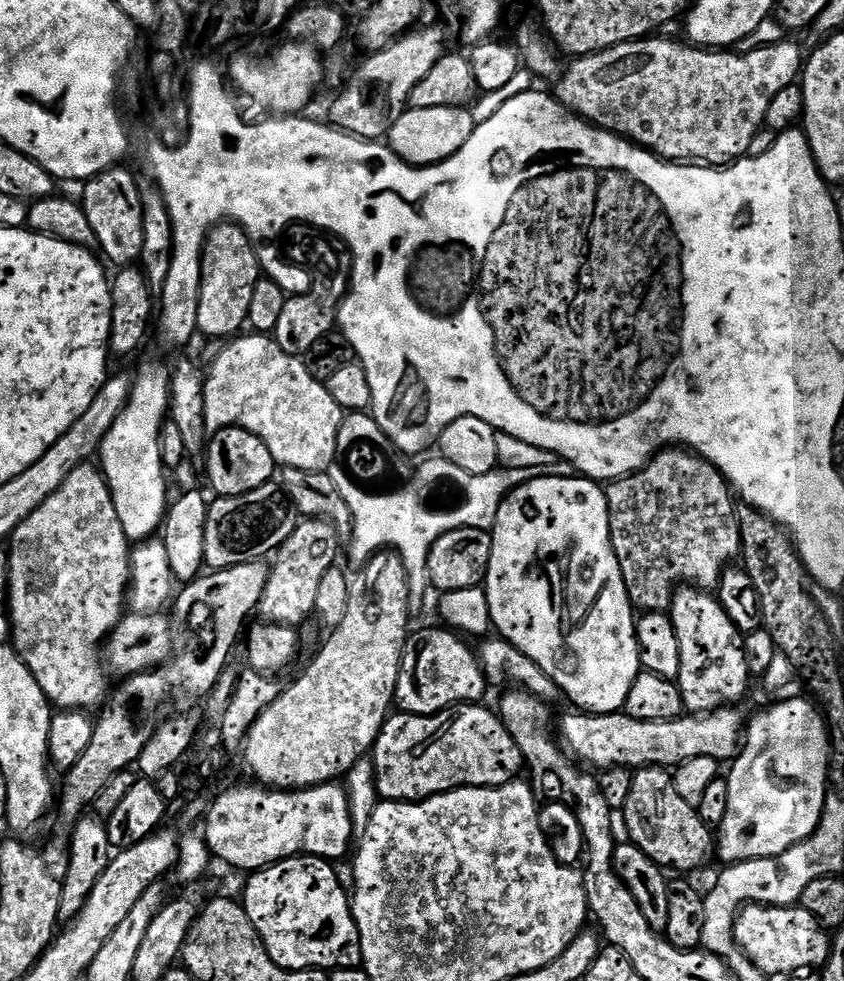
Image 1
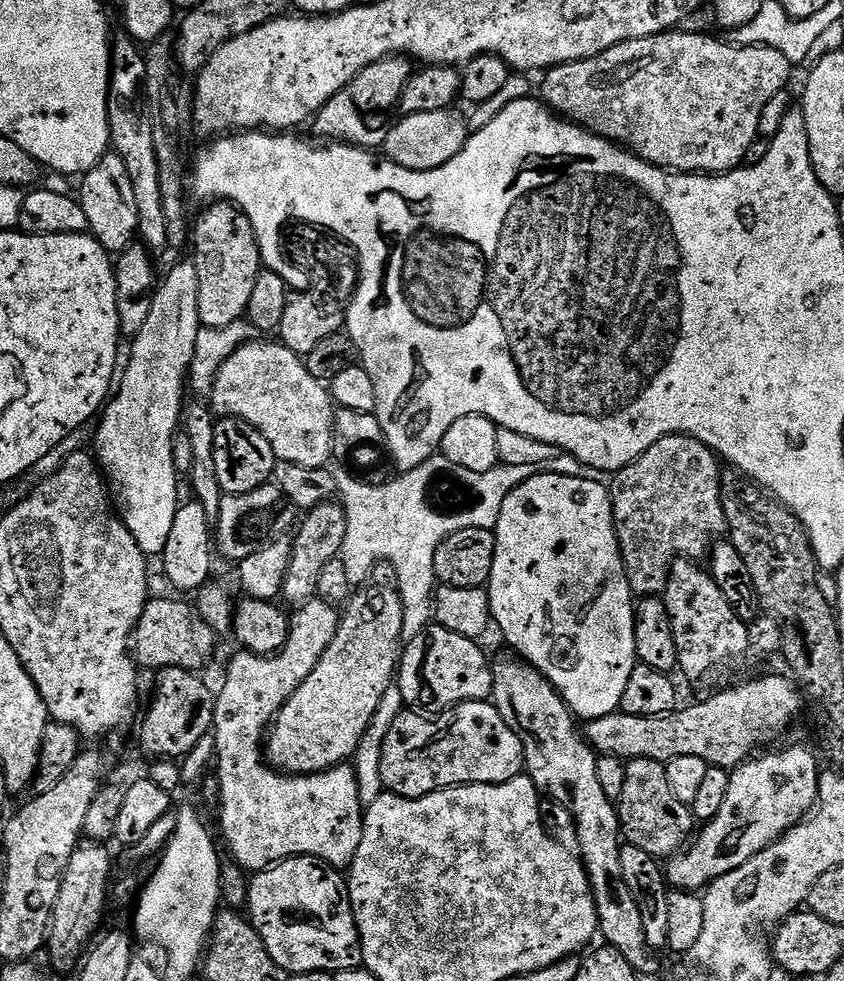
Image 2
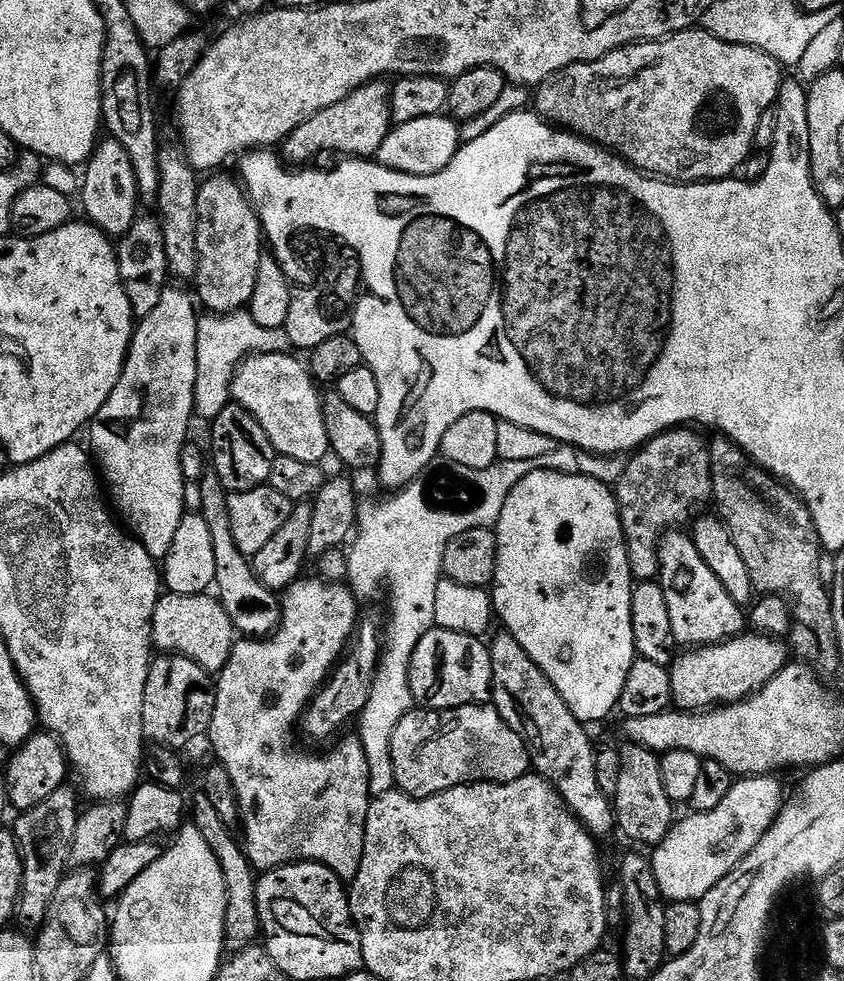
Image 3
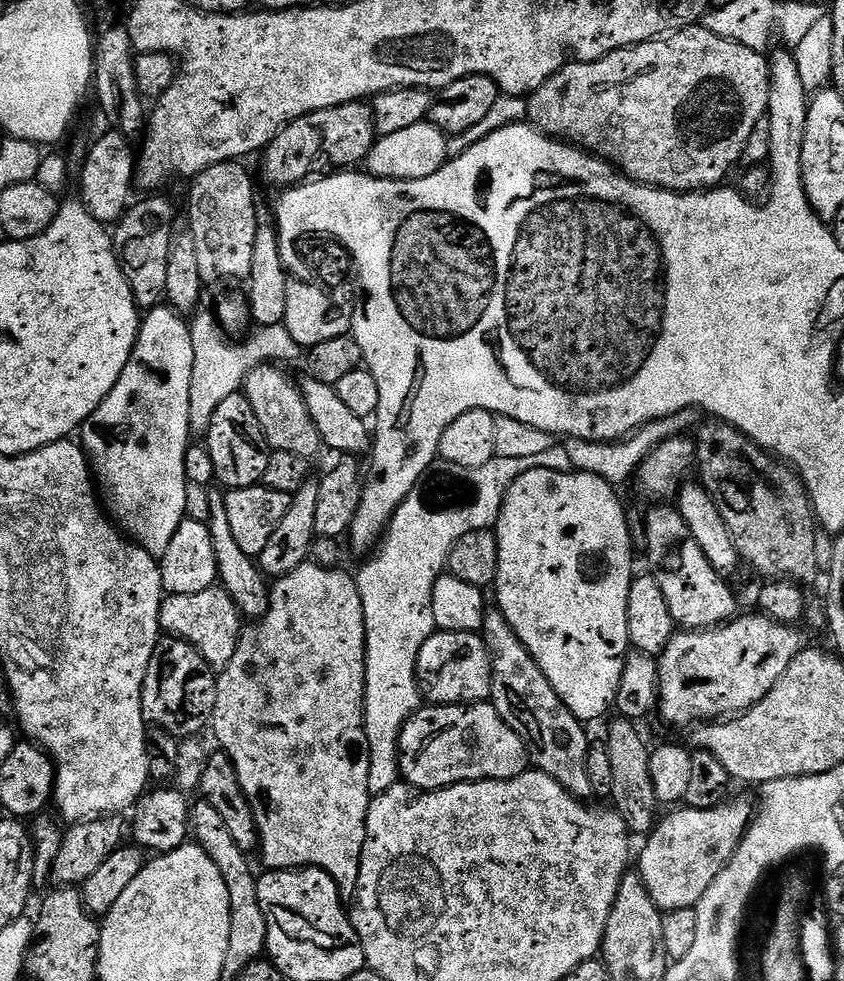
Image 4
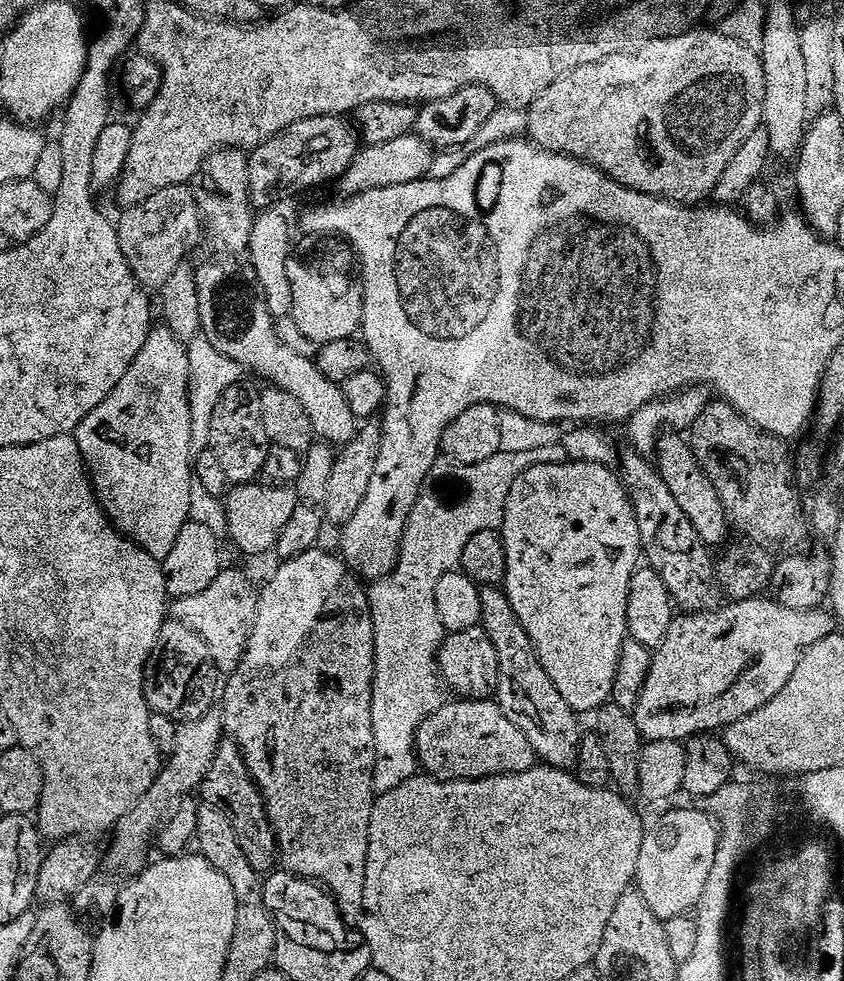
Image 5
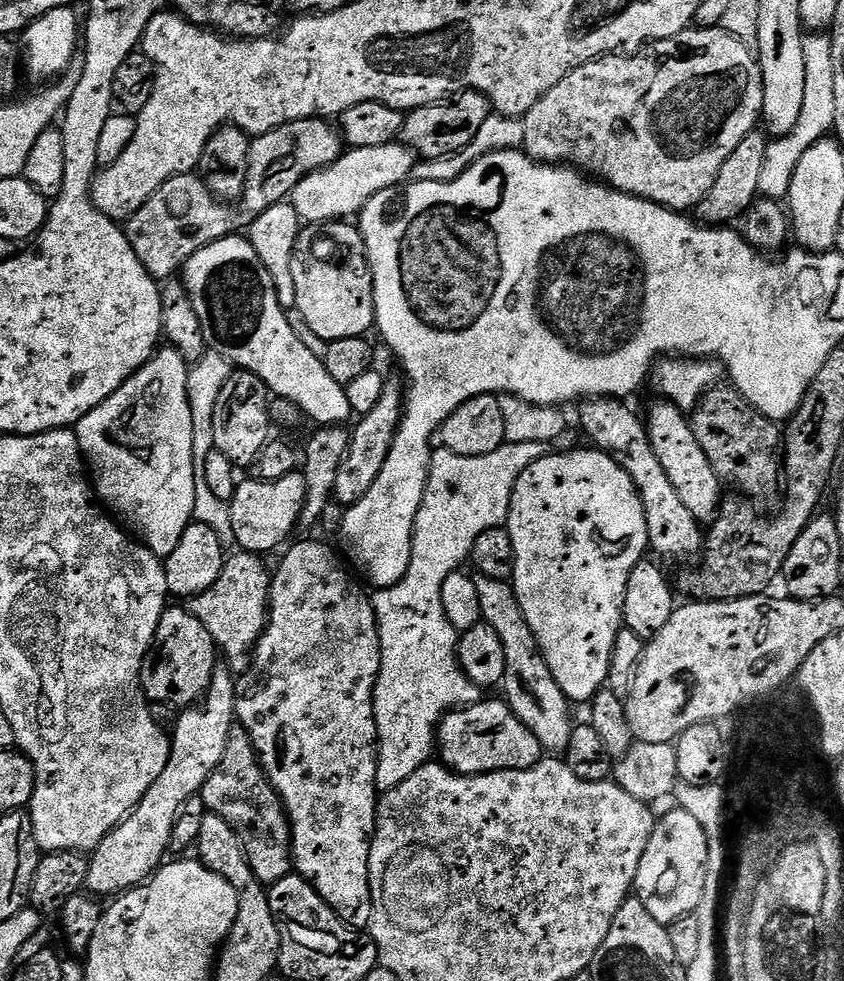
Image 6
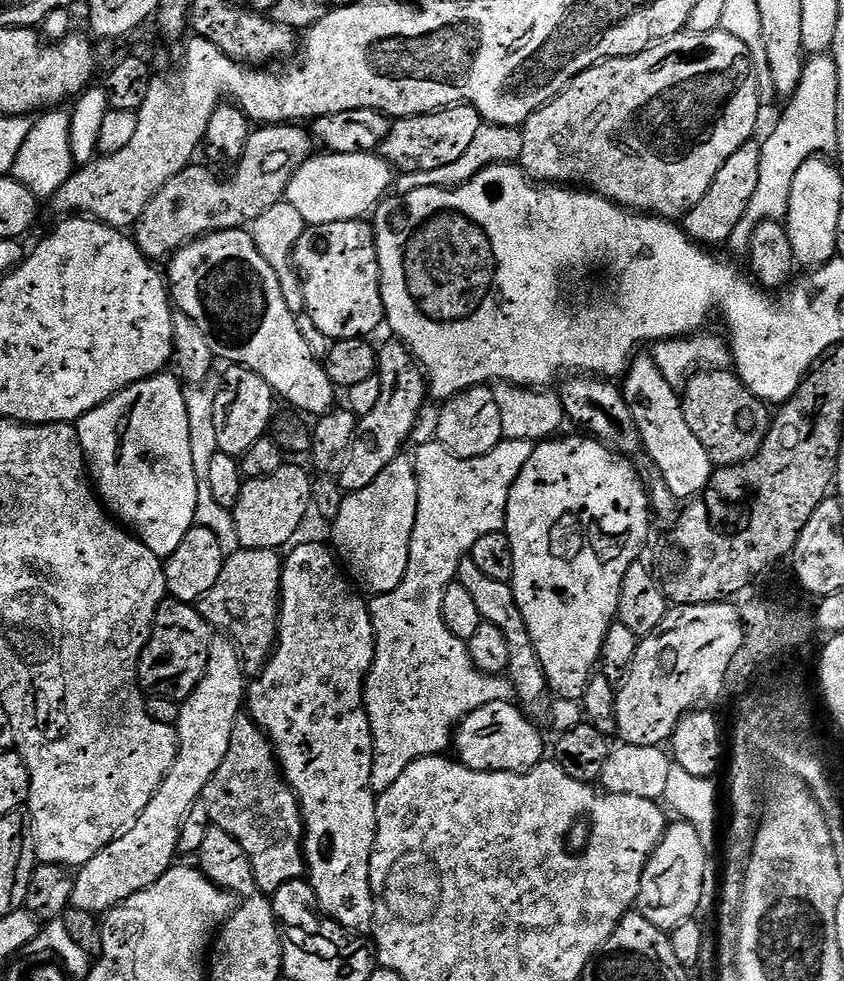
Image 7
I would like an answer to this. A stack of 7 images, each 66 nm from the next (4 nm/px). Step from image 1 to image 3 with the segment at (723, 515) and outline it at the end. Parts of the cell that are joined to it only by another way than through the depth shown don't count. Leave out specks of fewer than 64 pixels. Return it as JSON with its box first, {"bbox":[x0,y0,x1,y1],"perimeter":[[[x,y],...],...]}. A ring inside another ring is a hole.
{"bbox":[614,426,713,582],"perimeter":[[[688,426],[670,428],[667,432],[658,434],[625,463],[622,478],[618,478],[614,486],[622,522],[622,534],[626,542],[626,558],[630,562],[633,581],[652,582],[657,579],[660,571],[658,566],[660,539],[670,531],[691,525],[713,499],[709,441],[703,440],[699,434],[701,435],[699,431]]]}

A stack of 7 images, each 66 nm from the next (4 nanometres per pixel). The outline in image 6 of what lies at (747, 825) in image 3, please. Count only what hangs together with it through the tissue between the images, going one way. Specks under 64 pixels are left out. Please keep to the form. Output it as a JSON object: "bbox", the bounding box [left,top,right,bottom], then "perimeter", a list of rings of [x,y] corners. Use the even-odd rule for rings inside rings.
{"bbox":[634,807,707,924],"perimeter":[[[680,807],[662,815],[656,821],[656,829],[646,842],[642,862],[638,862],[638,874],[634,896],[650,910],[659,924],[672,924],[678,918],[691,916],[702,900],[707,870],[707,836],[701,823]]]}

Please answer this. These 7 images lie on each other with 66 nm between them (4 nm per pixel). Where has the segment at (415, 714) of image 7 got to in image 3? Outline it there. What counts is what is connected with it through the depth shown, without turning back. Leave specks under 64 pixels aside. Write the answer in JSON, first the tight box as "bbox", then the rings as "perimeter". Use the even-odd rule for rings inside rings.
{"bbox":[346,446,580,797],"perimeter":[[[557,446],[543,458],[534,458],[534,462],[506,462],[500,460],[491,464],[486,470],[469,470],[467,466],[458,466],[454,462],[440,458],[430,465],[410,484],[405,484],[389,500],[380,500],[375,504],[368,500],[356,510],[356,527],[347,549],[348,576],[346,583],[357,597],[372,596],[383,584],[388,584],[388,622],[382,628],[382,651],[380,661],[372,677],[372,692],[368,704],[359,714],[358,735],[366,750],[368,763],[368,790],[373,797],[381,796],[396,788],[396,779],[390,758],[390,742],[394,738],[394,730],[398,730],[398,722],[407,712],[413,711],[414,703],[410,688],[410,664],[414,657],[415,647],[435,623],[434,594],[438,590],[444,570],[446,546],[458,534],[466,534],[466,530],[475,528],[492,528],[500,520],[502,506],[506,506],[506,498],[526,478],[526,474],[538,470],[550,470],[563,476],[578,476],[578,458],[580,452],[571,446]]]}

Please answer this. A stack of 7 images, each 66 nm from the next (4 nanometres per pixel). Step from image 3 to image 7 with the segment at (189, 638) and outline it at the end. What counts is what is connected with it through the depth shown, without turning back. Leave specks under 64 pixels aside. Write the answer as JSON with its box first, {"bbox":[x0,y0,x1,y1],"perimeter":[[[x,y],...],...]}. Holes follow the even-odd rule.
{"bbox":[200,548,284,678],"perimeter":[[[241,548],[225,559],[218,582],[200,599],[200,613],[213,629],[227,634],[240,649],[245,677],[255,678],[267,666],[276,646],[276,633],[280,630],[280,583],[284,562],[275,548],[254,550]]]}

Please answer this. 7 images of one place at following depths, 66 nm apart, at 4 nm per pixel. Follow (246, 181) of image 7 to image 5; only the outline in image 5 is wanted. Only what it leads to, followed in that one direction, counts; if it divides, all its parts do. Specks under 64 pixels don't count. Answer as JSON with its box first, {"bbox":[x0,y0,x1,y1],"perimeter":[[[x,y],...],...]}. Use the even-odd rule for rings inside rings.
{"bbox":[116,116,362,290],"perimeter":[[[344,116],[306,118],[286,126],[286,130],[274,134],[274,138],[251,149],[248,161],[253,205],[260,210],[271,209],[291,192],[308,192],[331,180],[339,181],[361,149],[362,137],[357,125]],[[188,184],[166,186],[166,190],[158,190],[158,194],[154,194],[154,198],[146,198],[146,202],[133,208],[125,208],[119,213],[121,216],[116,224],[116,233],[118,242],[122,246],[122,254],[130,266],[130,270],[145,289],[159,290],[162,286],[166,286],[166,282],[172,277],[174,270],[178,270],[178,266],[185,264],[189,259],[188,255],[199,246],[200,240],[202,244],[205,239],[206,229],[204,218],[200,215],[200,206],[196,201],[197,195],[197,189]]]}

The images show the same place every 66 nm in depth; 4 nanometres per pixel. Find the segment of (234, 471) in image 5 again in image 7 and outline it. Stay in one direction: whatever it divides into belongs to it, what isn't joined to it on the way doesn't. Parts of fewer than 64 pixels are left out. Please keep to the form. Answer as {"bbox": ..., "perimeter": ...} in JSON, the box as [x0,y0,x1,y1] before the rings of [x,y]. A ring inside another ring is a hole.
{"bbox":[214,365,276,457],"perimeter":[[[227,365],[226,372],[216,392],[214,406],[214,426],[217,431],[218,446],[227,456],[241,457],[271,429],[276,410],[276,395],[272,387],[261,375],[240,365]]]}

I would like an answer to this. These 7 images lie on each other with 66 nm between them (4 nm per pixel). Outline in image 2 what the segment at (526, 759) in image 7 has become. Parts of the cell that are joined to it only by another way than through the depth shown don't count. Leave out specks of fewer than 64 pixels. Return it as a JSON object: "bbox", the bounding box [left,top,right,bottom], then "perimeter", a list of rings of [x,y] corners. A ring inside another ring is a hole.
{"bbox":[382,700,524,800],"perimeter":[[[488,700],[466,701],[464,704],[454,705],[452,708],[445,709],[439,715],[433,716],[405,710],[400,713],[398,718],[394,718],[394,726],[390,726],[382,746],[382,782],[385,789],[394,793],[395,796],[405,796],[411,800],[422,798],[426,794],[440,792],[443,788],[456,788],[460,784],[501,784],[502,782],[510,782],[524,771],[524,747],[518,738],[518,734],[514,734],[514,730],[510,730],[510,726],[506,726],[502,714],[498,714],[495,704]]]}

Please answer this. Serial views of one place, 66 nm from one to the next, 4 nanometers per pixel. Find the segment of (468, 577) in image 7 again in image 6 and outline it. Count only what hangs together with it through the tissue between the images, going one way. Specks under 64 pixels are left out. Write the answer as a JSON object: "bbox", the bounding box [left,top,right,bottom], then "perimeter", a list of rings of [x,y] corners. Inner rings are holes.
{"bbox":[475,575,574,753],"perimeter":[[[477,575],[475,581],[478,586],[480,619],[494,628],[505,651],[502,696],[508,709],[524,723],[530,734],[534,734],[534,738],[538,738],[545,753],[567,753],[570,734],[574,727],[574,719],[572,720],[571,714],[568,713],[570,701],[558,686],[558,682],[554,682],[550,666],[546,666],[546,658],[540,653],[540,647],[534,638],[534,630],[530,630],[530,622],[526,622],[526,614],[522,614],[516,589],[507,580],[491,580]]]}

